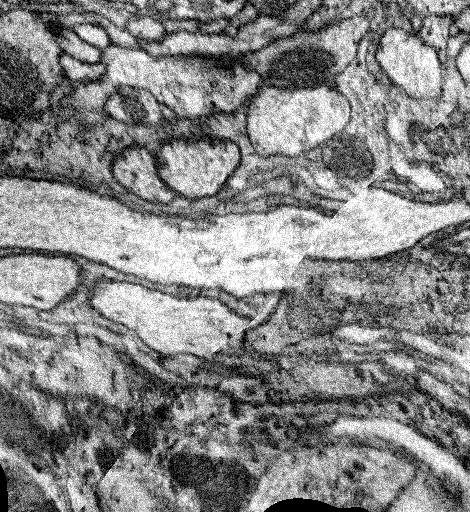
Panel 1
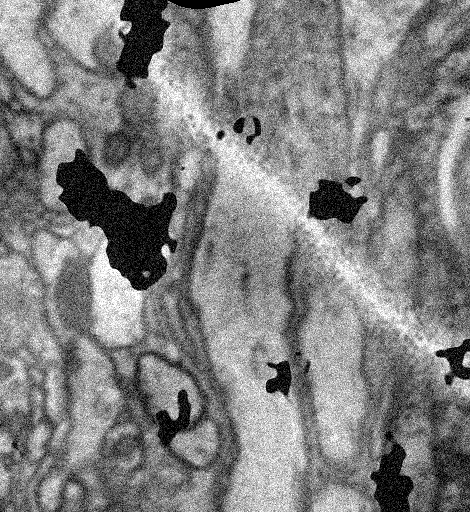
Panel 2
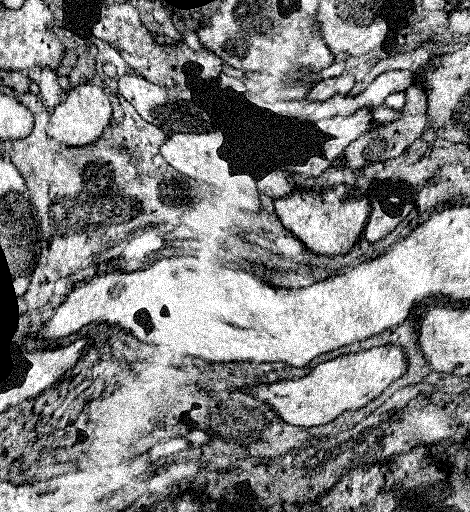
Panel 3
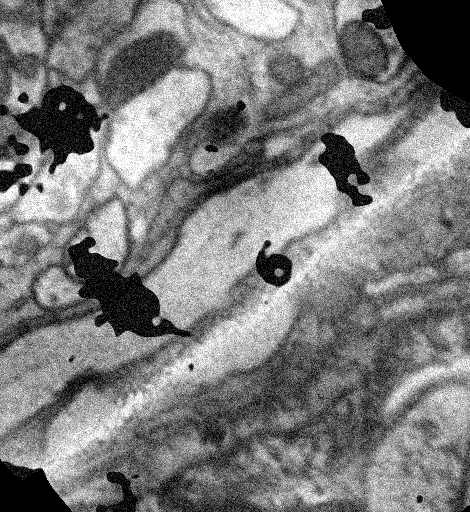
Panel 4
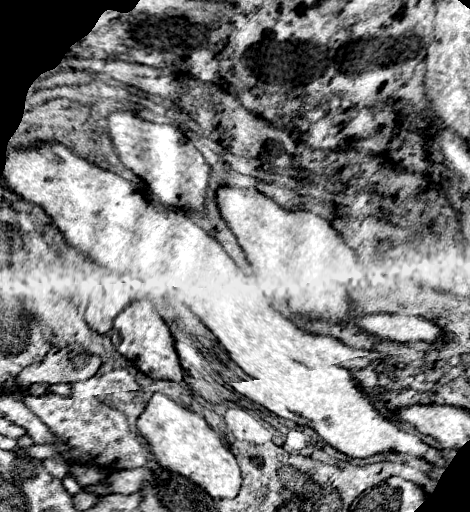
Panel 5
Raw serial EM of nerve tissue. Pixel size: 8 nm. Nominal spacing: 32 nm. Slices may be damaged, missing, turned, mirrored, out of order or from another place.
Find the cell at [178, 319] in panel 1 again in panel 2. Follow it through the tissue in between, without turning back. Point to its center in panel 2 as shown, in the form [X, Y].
[330, 352]

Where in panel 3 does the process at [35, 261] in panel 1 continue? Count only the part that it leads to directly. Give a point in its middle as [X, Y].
[456, 342]

